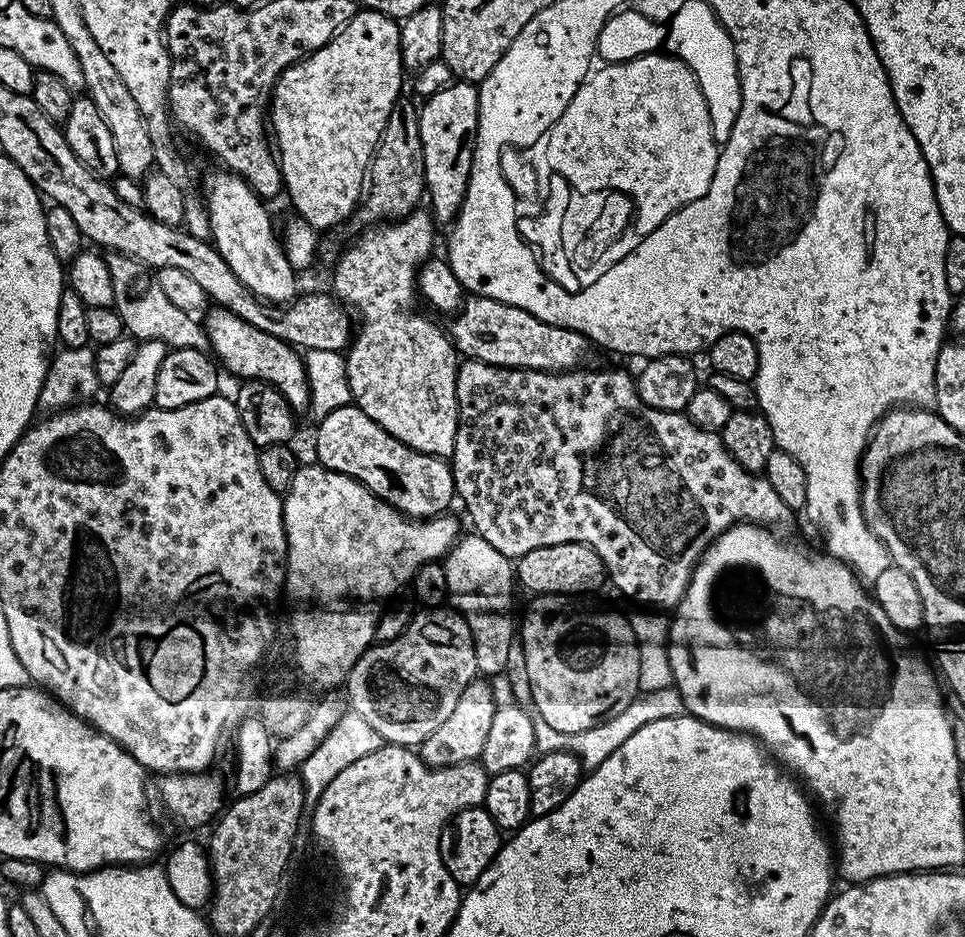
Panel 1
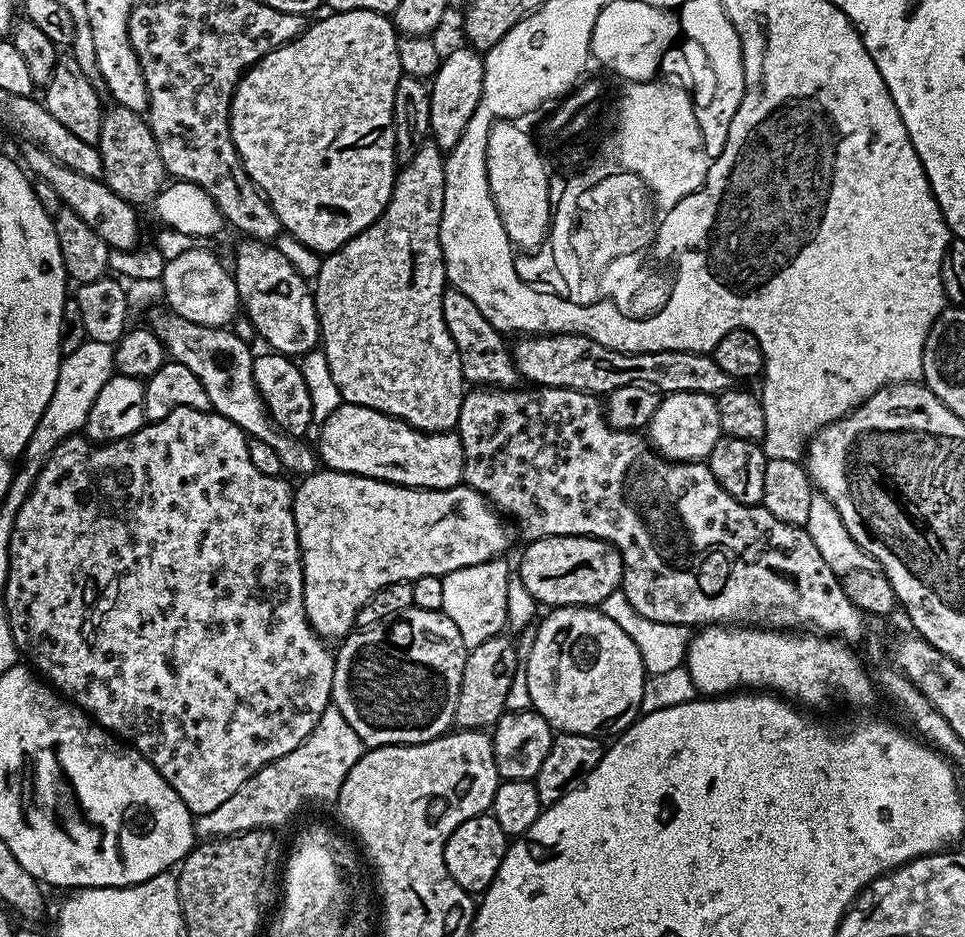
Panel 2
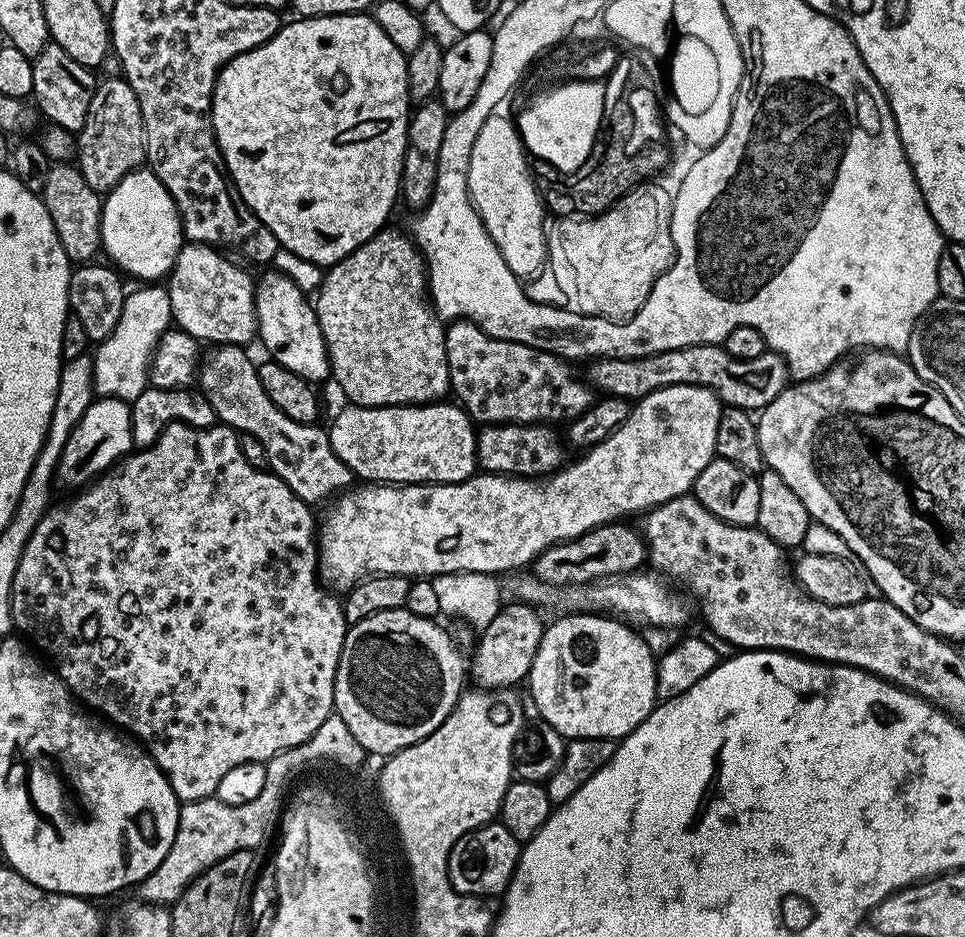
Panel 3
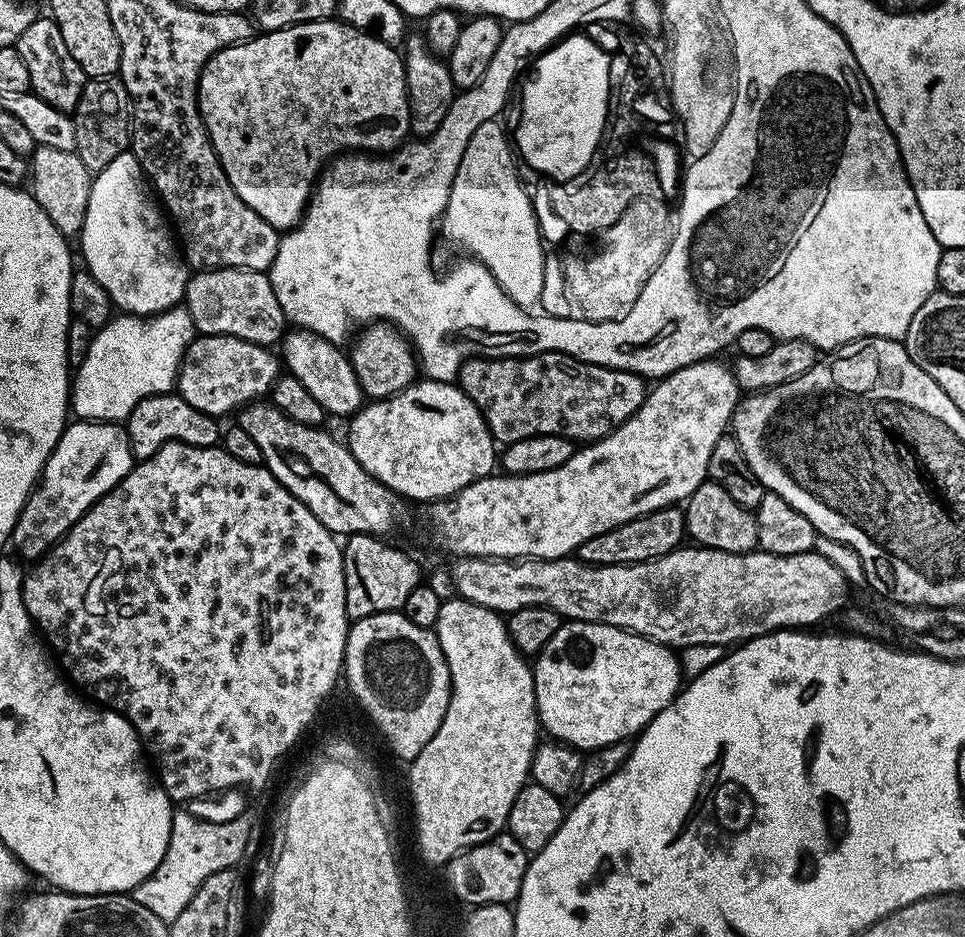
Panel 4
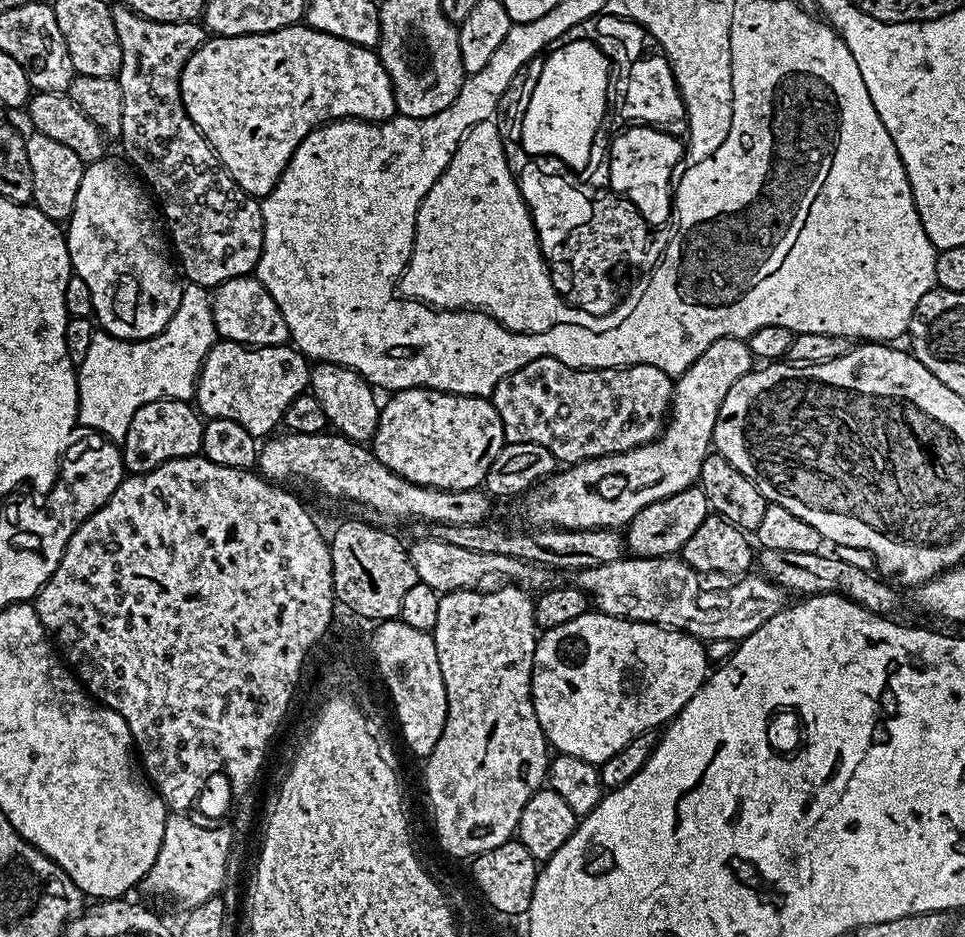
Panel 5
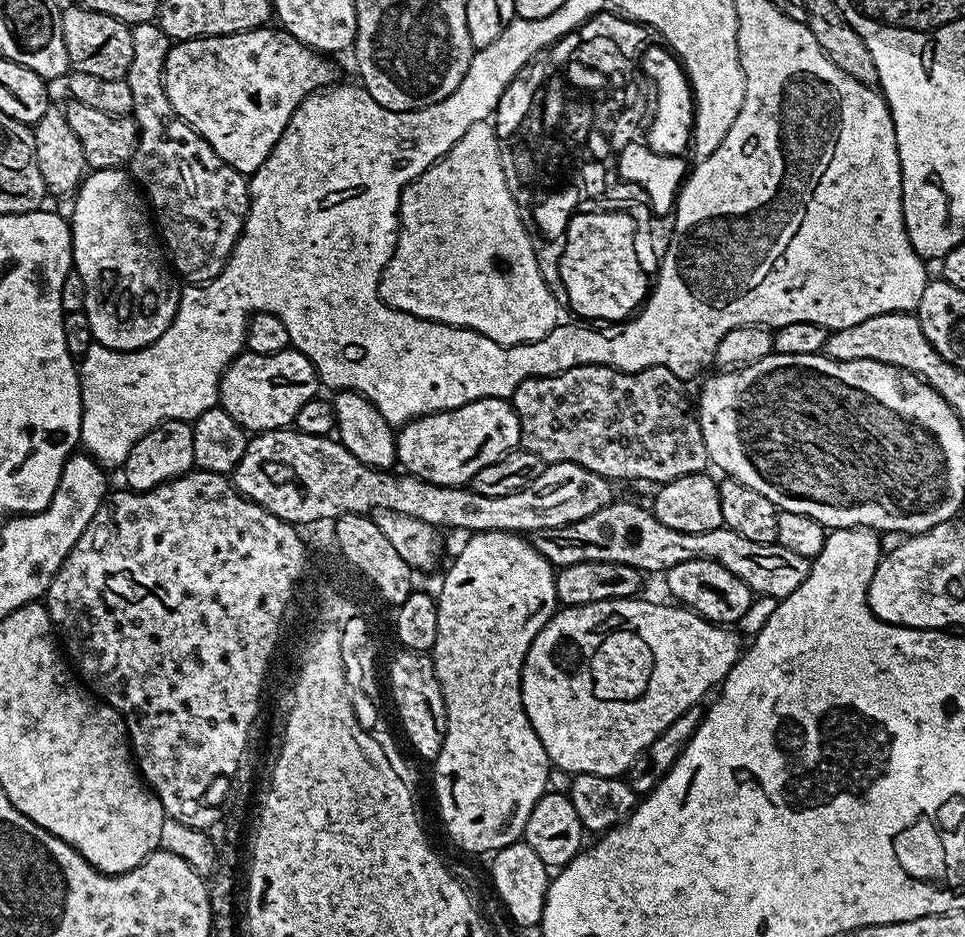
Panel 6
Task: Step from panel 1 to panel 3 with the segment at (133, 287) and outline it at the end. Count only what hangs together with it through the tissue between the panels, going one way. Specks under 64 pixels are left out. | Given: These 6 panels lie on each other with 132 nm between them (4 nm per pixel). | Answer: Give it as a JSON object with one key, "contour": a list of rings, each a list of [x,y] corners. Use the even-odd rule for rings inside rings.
{"contour":[[[217,344],[203,353],[198,369],[198,388],[210,406],[214,406],[217,421],[235,428],[237,433],[258,438],[268,455],[268,468],[310,506],[343,493],[353,483],[354,477],[346,462],[334,454],[327,431],[316,424],[303,424],[294,422],[294,418],[286,418],[286,414],[270,402],[266,390],[262,390],[262,382],[258,382],[256,373],[257,365],[252,364],[244,352],[247,351],[239,344]]]}

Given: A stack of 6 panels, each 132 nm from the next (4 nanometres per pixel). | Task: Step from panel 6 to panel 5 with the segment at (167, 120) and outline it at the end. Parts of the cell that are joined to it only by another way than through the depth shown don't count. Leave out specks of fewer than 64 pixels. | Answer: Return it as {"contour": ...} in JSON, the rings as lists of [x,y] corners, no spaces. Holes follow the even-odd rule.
{"contour":[[[123,2],[113,3],[111,9],[114,30],[118,30],[118,42],[122,46],[122,66],[118,73],[122,86],[122,130],[118,140],[124,143],[124,152],[132,159],[131,167],[142,177],[143,183],[162,209],[166,232],[183,275],[191,283],[212,290],[230,278],[255,273],[264,241],[260,200],[240,189],[232,173],[221,164],[216,151],[186,114],[180,97],[182,70],[190,54],[202,47],[206,39],[203,23],[190,20],[177,24],[154,22],[144,16],[137,16]]]}

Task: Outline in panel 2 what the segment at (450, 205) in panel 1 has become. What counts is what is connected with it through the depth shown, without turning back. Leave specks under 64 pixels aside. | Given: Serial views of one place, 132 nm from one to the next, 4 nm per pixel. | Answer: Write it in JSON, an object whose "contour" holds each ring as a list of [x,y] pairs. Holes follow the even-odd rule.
{"contour":[[[471,46],[456,48],[440,61],[440,69],[430,81],[430,126],[431,139],[442,150],[451,150],[464,137],[466,126],[474,114],[482,94],[484,81],[484,57]]]}

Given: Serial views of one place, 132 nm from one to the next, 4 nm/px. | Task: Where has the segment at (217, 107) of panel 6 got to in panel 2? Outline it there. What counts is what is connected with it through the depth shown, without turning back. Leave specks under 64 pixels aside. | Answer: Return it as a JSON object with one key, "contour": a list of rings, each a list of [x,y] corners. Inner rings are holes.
{"contour":[[[350,10],[349,12],[332,12],[321,18],[317,24],[309,23],[300,35],[286,42],[278,50],[266,54],[254,67],[245,72],[238,82],[232,96],[230,110],[230,130],[236,153],[240,156],[246,174],[264,194],[271,204],[274,214],[278,214],[281,229],[292,236],[313,254],[327,254],[338,250],[350,238],[366,230],[386,210],[392,197],[392,187],[396,181],[398,161],[396,159],[396,135],[392,133],[392,115],[394,114],[394,90],[401,78],[398,62],[398,33],[389,17],[370,10]]]}

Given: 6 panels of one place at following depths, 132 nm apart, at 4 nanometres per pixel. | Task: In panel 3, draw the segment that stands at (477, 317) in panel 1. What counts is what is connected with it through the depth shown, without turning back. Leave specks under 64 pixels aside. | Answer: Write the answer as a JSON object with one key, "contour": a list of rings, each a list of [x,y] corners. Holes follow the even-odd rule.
{"contour":[[[695,344],[682,346],[678,350],[666,350],[653,356],[605,356],[591,361],[586,379],[600,394],[621,396],[623,400],[635,402],[649,396],[654,390],[666,386],[702,386],[709,388],[721,402],[730,408],[741,408],[756,414],[782,390],[789,387],[788,362],[777,352],[766,350],[758,358],[734,358],[718,344]]]}

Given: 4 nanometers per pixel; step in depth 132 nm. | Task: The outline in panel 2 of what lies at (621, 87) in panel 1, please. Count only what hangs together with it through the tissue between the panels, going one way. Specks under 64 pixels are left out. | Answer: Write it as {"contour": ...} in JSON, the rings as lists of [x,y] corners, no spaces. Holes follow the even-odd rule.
{"contour":[[[658,81],[639,82],[638,88],[632,88],[626,94],[622,104],[622,122],[614,122],[614,134],[608,141],[620,152],[620,162],[632,168],[632,173],[638,174],[647,185],[655,207],[665,212],[676,206],[682,198],[701,188],[710,161],[702,146],[702,134],[693,109],[691,93],[685,87],[682,89],[674,84]]]}

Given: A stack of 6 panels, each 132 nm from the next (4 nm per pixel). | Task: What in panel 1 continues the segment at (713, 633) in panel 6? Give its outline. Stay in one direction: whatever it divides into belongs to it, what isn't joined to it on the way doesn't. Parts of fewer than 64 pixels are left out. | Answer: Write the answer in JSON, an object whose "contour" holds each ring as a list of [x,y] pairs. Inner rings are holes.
{"contour":[[[540,596],[528,608],[528,613],[524,616],[524,629],[519,629],[518,636],[523,641],[524,653],[526,654],[526,670],[530,674],[530,690],[532,691],[532,702],[535,715],[541,716],[549,726],[554,726],[554,730],[574,734],[582,730],[590,730],[590,726],[598,726],[603,720],[608,720],[614,714],[622,714],[626,706],[640,692],[638,682],[638,670],[640,669],[640,648],[636,645],[636,636],[632,632],[632,627],[628,624],[623,615],[616,612],[591,612],[588,608],[576,604],[575,599],[563,596]]]}

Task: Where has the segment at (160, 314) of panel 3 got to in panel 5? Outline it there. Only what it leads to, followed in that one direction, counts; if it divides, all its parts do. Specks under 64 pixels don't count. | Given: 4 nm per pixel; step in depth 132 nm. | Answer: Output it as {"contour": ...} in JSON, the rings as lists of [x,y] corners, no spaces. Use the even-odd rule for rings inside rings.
{"contour":[[[191,282],[184,284],[174,318],[149,340],[119,340],[103,330],[93,331],[90,350],[78,365],[78,420],[85,429],[103,432],[109,440],[123,442],[130,418],[146,402],[187,400],[196,395],[196,380],[206,354],[218,337],[209,289]]]}

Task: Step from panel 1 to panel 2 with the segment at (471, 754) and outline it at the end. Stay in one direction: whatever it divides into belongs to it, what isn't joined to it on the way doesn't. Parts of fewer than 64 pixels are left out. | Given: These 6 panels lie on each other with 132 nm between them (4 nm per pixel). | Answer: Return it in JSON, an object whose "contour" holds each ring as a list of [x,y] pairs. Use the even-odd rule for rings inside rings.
{"contour":[[[499,634],[482,642],[471,649],[466,658],[466,666],[462,670],[462,686],[458,690],[458,706],[456,707],[455,727],[460,730],[488,730],[497,722],[498,718],[509,707],[508,695],[512,692],[512,675],[516,672],[516,648],[512,645],[513,637]]]}

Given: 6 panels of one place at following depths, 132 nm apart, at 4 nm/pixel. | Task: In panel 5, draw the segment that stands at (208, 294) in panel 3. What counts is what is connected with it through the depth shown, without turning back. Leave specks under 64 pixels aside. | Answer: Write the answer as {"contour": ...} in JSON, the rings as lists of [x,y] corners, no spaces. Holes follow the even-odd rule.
{"contour":[[[255,275],[230,278],[217,284],[210,299],[216,335],[219,339],[262,348],[273,348],[276,344],[289,343],[286,318],[282,318],[278,302],[270,298],[270,290],[266,290],[266,286],[262,286],[262,282],[256,279]]]}

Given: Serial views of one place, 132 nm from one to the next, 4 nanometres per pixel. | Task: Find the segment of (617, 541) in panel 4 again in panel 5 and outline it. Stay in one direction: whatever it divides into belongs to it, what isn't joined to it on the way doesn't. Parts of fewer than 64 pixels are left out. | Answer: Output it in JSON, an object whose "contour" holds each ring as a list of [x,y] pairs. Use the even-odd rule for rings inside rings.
{"contour":[[[693,486],[678,494],[670,494],[650,506],[642,506],[626,526],[626,548],[633,557],[676,556],[690,542],[694,530],[710,515],[708,499],[703,490]]]}

